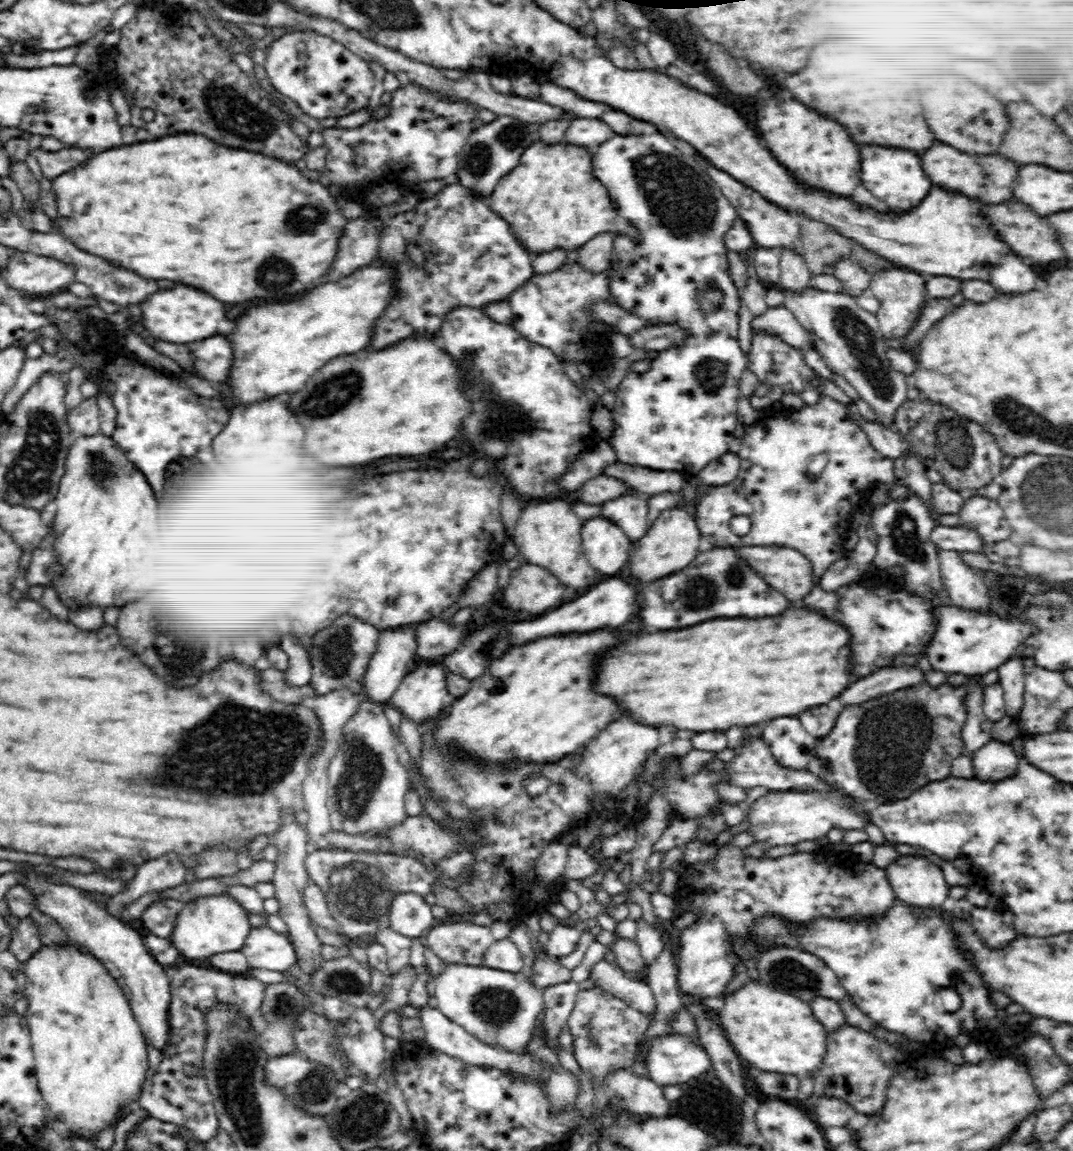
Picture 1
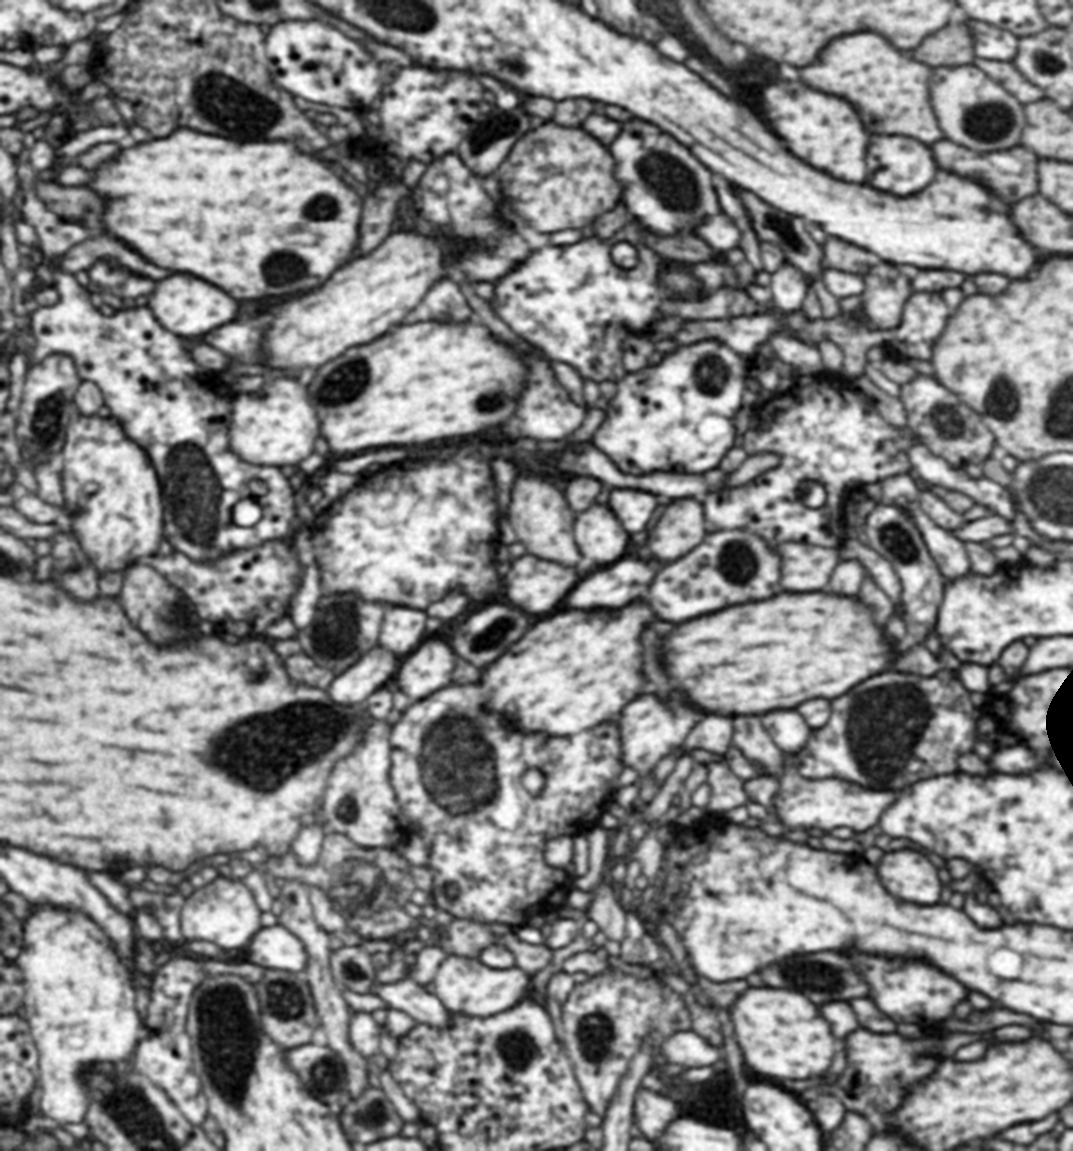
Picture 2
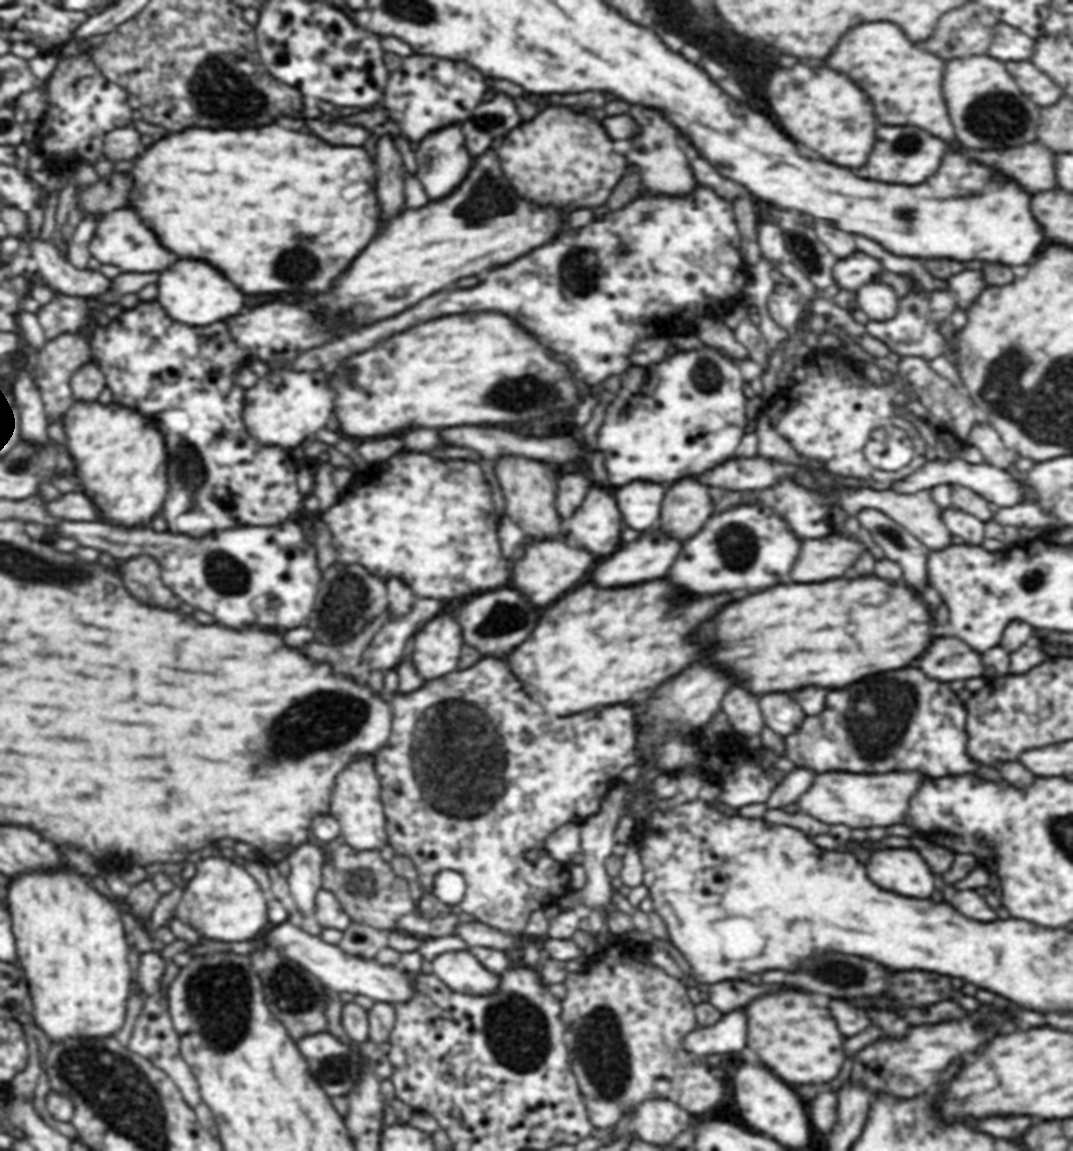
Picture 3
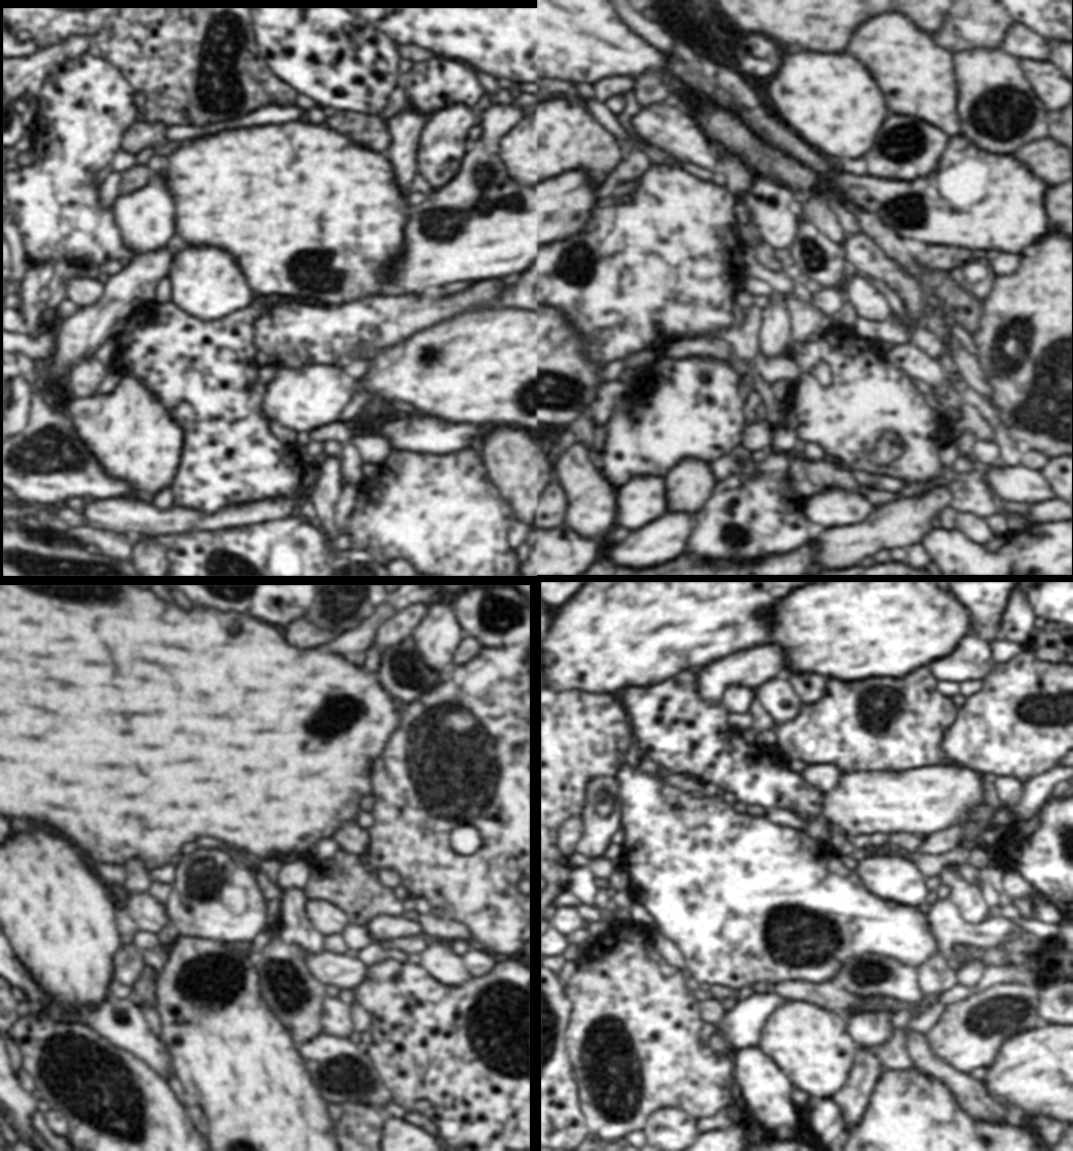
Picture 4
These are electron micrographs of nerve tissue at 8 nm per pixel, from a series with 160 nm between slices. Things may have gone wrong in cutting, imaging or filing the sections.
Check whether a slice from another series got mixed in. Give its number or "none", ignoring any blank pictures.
none

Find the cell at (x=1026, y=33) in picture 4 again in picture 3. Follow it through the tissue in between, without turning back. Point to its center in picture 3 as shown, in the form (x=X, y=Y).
(x=1010, y=44)

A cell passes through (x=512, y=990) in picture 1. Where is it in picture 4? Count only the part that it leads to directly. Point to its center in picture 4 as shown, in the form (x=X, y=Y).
(x=440, y=961)

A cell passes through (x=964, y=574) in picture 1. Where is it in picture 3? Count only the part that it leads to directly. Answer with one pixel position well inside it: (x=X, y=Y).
(x=916, y=511)

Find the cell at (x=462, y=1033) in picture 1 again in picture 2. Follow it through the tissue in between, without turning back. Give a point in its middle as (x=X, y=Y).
(x=408, y=996)

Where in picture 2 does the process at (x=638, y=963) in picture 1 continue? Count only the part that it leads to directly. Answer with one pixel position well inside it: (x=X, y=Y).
(x=605, y=910)

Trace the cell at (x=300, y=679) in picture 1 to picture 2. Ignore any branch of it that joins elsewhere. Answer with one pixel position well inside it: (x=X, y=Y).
(x=303, y=606)

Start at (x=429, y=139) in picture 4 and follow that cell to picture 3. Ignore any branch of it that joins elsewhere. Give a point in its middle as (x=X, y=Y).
(x=443, y=162)

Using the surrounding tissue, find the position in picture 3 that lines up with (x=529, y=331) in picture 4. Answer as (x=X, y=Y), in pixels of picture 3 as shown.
(x=527, y=324)

